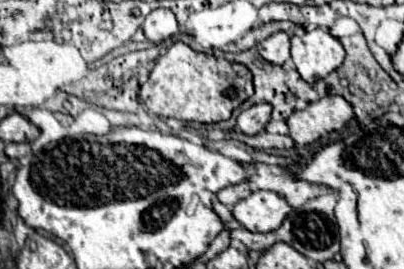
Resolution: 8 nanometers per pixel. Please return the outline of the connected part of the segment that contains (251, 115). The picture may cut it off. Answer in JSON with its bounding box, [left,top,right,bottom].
[238,104,270,136]

